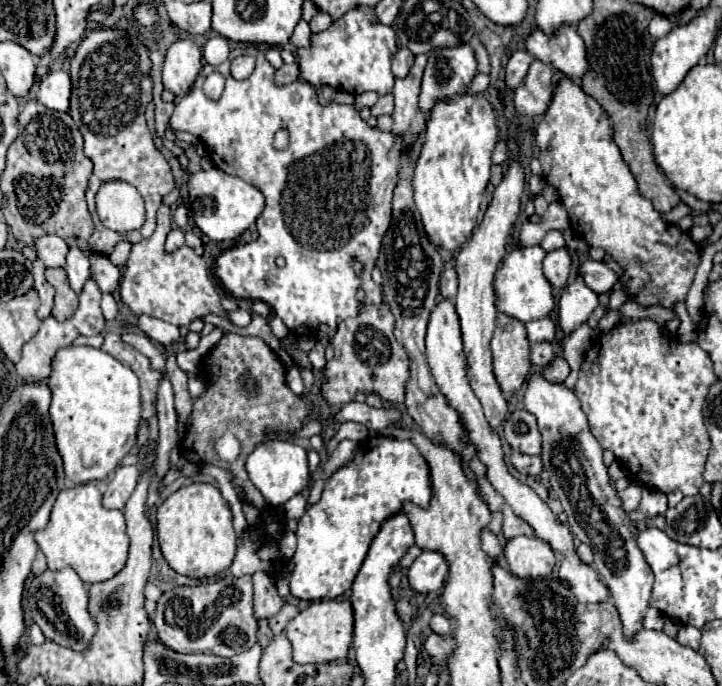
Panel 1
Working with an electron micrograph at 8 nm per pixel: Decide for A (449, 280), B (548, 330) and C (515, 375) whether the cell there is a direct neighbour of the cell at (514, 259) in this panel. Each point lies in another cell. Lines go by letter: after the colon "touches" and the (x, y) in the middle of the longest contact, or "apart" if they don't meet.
A: apart
B: touches (538, 319)
C: touches (511, 316)

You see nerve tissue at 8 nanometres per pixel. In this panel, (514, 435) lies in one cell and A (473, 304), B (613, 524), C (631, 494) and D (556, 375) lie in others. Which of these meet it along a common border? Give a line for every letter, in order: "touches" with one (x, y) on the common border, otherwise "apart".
A: touches (505, 418)
B: touches (536, 424)
C: apart
D: apart

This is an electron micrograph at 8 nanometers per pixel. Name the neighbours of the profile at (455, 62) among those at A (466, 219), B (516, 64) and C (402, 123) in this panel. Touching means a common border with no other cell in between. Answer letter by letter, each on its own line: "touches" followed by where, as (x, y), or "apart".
A: touches (446, 101)
B: apart
C: touches (420, 87)

